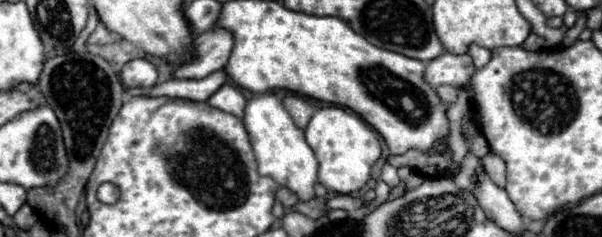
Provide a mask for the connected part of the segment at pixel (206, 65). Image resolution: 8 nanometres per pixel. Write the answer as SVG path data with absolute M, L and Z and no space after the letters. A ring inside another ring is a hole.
M212 27L194 39L192 51L196 61L178 65L178 79L202 79L228 63L228 55L232 53L232 31L224 31L222 27Z

